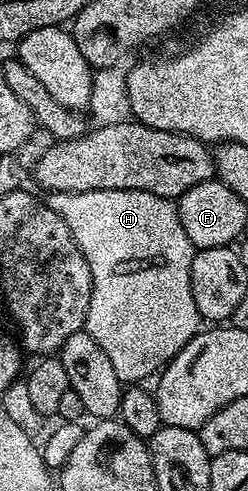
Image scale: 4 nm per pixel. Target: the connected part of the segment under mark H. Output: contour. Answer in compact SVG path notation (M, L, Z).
M96 190L95 192L52 192L47 198L49 206L63 219L79 252L87 260L87 268L91 268L91 298L85 317L85 333L107 352L111 365L115 367L115 376L123 384L141 384L146 380L148 374L156 375L158 371L169 365L169 361L186 346L199 332L203 319L199 311L195 308L195 296L191 296L191 260L195 253L191 240L187 240L187 232L183 232L183 224L177 215L177 207L170 199L160 198L151 192L139 192L138 190Z

